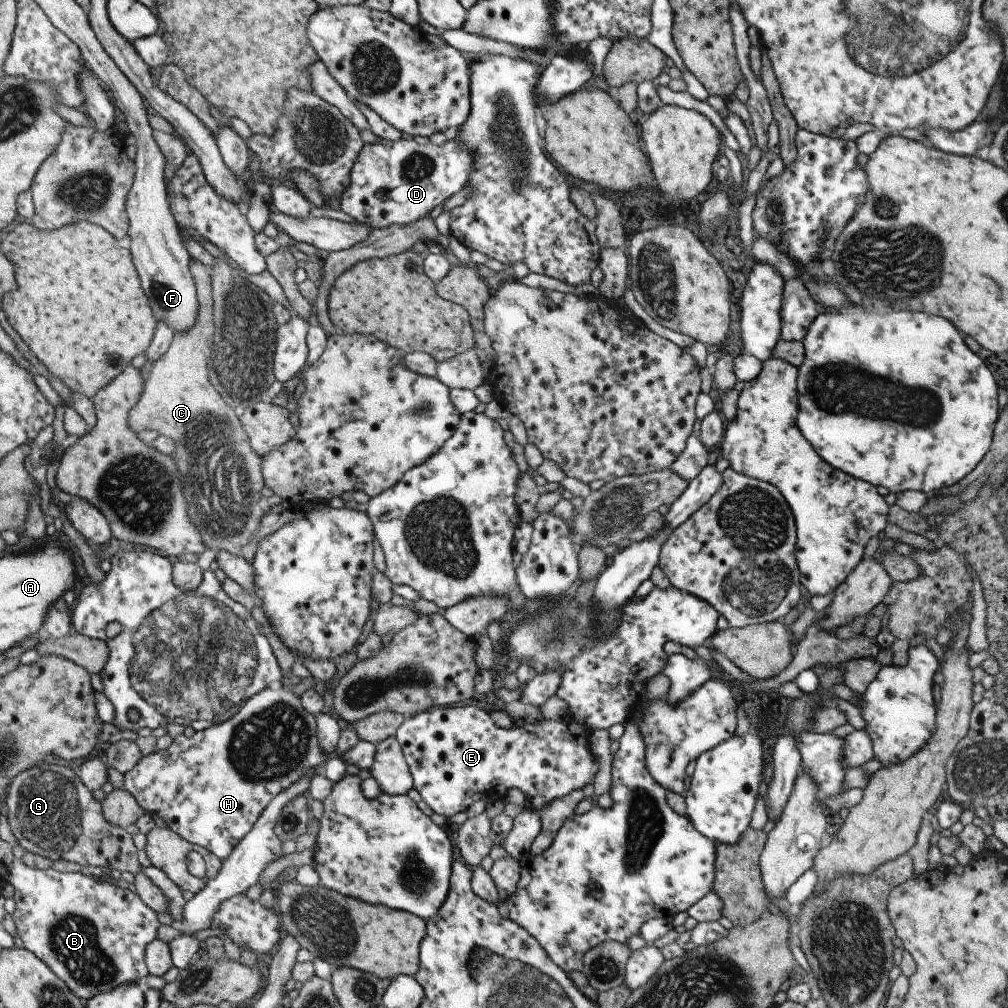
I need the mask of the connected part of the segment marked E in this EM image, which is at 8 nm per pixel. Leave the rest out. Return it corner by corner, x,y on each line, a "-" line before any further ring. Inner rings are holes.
459,704
450,708
433,708
430,712
408,717
397,731
396,737
400,740
405,758
412,769
414,788
435,813
448,818
471,806
469,800
477,798
483,802
485,792
491,786
501,786
503,792
509,788
517,788
523,792
525,800
531,803
532,808
523,808
522,813
512,819
512,827
502,844
507,855
517,860
524,852
527,853
531,842
539,834
541,823
536,810
550,800
581,789
585,784
593,784
599,765
588,749
588,731
586,725
571,718
557,722
541,719
533,727
525,725
518,728
513,726
509,730
501,729
493,723
487,711

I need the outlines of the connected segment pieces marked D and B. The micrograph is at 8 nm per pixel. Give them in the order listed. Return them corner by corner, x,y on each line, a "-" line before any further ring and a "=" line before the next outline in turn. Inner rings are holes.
406,136
397,142
381,139
365,143
352,168
350,185
339,200
341,210
373,229
409,226
429,217
439,204
465,187
471,169
472,157
458,145
456,137
441,146
430,141
421,144
=
22,857
16,858
9,870
10,882
15,890
14,919
23,946
44,960
78,997
88,1002
118,986
144,983
150,975
146,963
147,948
157,938
160,924
157,912
149,908
136,892
120,888
116,882
106,877
99,881
82,873
31,868
23,862

